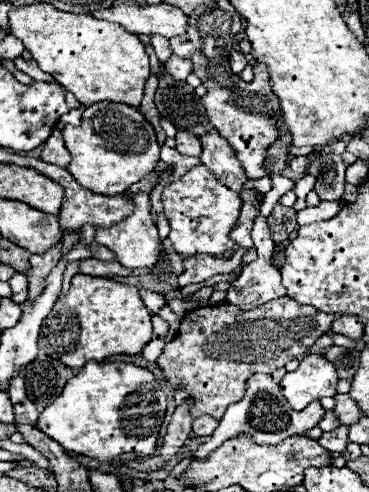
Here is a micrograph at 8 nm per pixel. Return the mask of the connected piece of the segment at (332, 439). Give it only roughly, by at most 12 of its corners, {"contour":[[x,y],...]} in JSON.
{"contour":[[337,426],[331,432],[323,432],[319,444],[325,450],[345,450],[349,438],[347,428]]}

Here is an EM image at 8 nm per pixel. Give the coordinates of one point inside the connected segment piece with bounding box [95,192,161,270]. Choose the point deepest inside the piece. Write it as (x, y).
(135, 241)

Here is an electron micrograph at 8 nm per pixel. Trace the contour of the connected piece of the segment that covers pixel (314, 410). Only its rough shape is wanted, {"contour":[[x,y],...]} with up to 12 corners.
{"contour":[[269,374],[249,376],[217,430],[195,450],[209,458],[225,440],[251,434],[277,444],[317,426],[319,402],[293,410]]}

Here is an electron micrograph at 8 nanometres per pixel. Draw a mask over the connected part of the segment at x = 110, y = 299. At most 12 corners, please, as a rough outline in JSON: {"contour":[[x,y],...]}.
{"contour":[[75,274],[39,348],[71,368],[139,354],[137,286]]}

